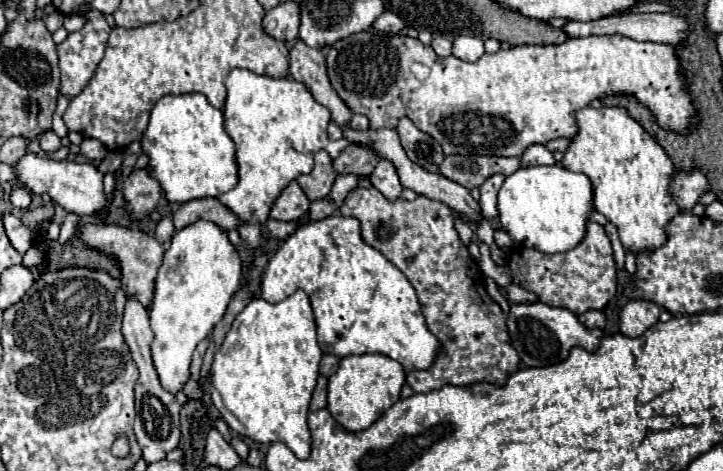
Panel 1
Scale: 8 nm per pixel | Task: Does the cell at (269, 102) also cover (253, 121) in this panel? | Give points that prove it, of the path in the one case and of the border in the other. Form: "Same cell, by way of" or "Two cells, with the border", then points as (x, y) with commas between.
Same cell, by way of (267, 114)

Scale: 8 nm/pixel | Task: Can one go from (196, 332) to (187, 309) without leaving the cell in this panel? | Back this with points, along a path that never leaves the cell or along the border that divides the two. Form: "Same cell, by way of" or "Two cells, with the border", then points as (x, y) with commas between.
Same cell, by way of (202, 329)

